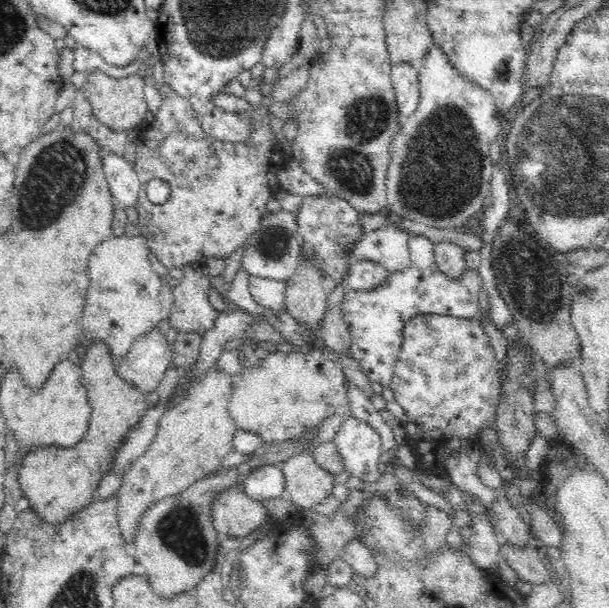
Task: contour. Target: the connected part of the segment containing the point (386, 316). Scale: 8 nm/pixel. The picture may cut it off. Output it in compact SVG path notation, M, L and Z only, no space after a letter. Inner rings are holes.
M412 233L408 240L410 250L410 265L399 272L390 272L387 281L377 288L369 290L355 290L347 288L343 296L341 311L343 320L349 327L351 335L350 353L354 360L360 363L363 371L369 376L369 381L377 382L383 388L390 387L396 363L403 344L403 332L405 324L419 314L456 316L457 318L468 319L478 317L479 291L482 290L482 278L475 269L465 268L465 274L461 278L449 278L440 271L434 258L434 243L425 235Z

